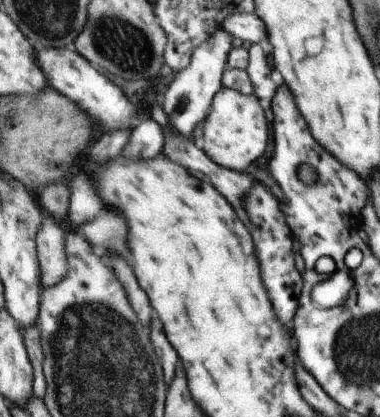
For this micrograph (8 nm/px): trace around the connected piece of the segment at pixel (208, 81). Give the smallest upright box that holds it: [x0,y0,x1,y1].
[161,28,233,140]

